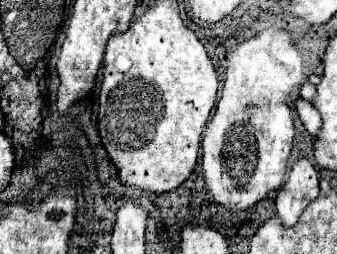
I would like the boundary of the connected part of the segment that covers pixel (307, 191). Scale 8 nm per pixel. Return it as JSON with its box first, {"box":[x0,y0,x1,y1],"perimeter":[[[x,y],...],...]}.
{"box":[275,157,319,227],"perimeter":[[[307,157],[295,161],[289,179],[285,185],[279,187],[275,205],[277,215],[281,217],[283,225],[293,227],[301,217],[303,209],[319,195],[319,171],[311,165]]]}

